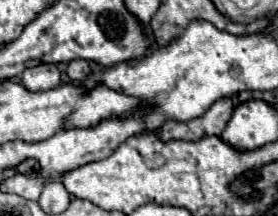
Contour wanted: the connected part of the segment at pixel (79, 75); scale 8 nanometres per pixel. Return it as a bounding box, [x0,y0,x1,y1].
[67,60,91,82]

